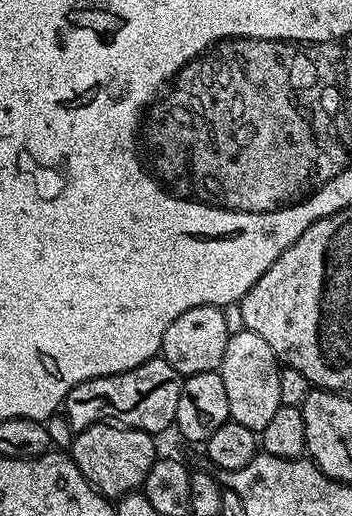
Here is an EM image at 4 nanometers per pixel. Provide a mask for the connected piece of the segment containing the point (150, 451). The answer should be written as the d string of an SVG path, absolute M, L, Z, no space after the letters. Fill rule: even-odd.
M100 423L78 430L72 439L69 455L77 463L81 475L108 499L124 497L126 493L142 490L145 475L153 467L157 450L156 438L140 429L129 429L114 423Z

